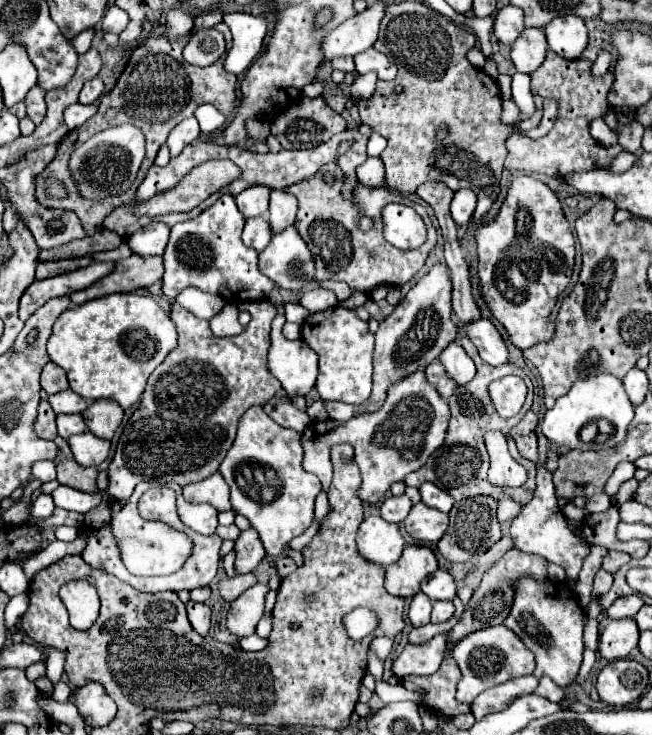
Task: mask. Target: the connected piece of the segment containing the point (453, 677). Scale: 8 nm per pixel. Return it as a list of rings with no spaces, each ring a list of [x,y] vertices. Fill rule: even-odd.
[[[449,655],[441,663],[439,671],[427,677],[409,675],[401,679],[401,685],[411,691],[421,693],[421,701],[433,713],[441,713],[445,717],[457,717],[461,713],[469,713],[471,707],[465,703],[457,703],[455,689],[461,679],[461,669],[457,667],[455,659]]]

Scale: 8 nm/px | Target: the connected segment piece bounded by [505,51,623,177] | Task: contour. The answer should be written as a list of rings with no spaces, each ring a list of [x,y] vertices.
[[[547,51],[547,57],[541,63],[541,67],[530,74],[531,93],[543,99],[557,101],[557,121],[561,119],[565,123],[565,129],[551,129],[547,137],[541,137],[541,139],[529,139],[525,133],[509,135],[505,141],[507,169],[543,173],[549,177],[565,177],[569,173],[579,173],[579,171],[605,169],[611,163],[611,159],[623,151],[619,145],[603,147],[597,141],[593,141],[593,137],[589,135],[589,121],[593,121],[595,117],[601,117],[603,111],[609,109],[605,95],[609,93],[613,85],[611,71],[603,77],[591,79],[589,69],[591,69],[589,61],[565,61],[557,53]]]

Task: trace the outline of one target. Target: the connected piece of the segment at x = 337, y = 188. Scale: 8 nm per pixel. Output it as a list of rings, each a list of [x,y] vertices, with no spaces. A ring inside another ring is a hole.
[[[328,163],[321,167],[317,175],[307,177],[305,181],[299,181],[299,183],[287,187],[287,191],[293,193],[299,199],[299,211],[297,211],[295,227],[301,233],[301,237],[305,239],[305,243],[309,245],[309,249],[311,249],[315,261],[317,261],[315,279],[317,281],[325,281],[325,279],[343,281],[351,289],[359,289],[367,295],[371,293],[371,289],[375,289],[379,285],[401,287],[401,285],[409,283],[423,269],[429,253],[437,245],[437,233],[435,233],[435,227],[431,225],[427,209],[423,205],[399,195],[399,193],[391,193],[387,187],[365,187],[359,181],[353,189],[356,200],[355,205],[353,205],[343,197],[343,181],[345,181],[345,173],[341,171],[340,167],[337,167],[337,163]],[[328,171],[335,173],[335,185],[333,187],[327,187],[323,183],[323,174]],[[393,201],[415,207],[417,213],[423,217],[429,233],[427,233],[425,245],[421,245],[419,249],[401,251],[401,249],[395,249],[393,245],[389,245],[383,239],[381,209],[383,209],[383,205],[393,203]],[[365,216],[377,216],[377,227],[369,229],[367,233],[359,229],[359,221]]]

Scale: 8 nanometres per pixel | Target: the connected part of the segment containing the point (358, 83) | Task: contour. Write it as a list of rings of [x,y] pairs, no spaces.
[[[375,73],[359,75],[351,85],[351,101],[357,103],[361,97],[371,97],[371,93],[375,91],[375,83],[377,83],[377,75]]]

